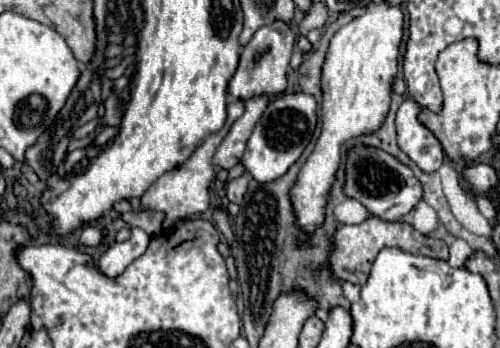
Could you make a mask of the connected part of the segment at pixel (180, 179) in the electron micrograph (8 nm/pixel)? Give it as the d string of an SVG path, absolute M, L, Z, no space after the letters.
M235 99L227 105L227 121L223 125L223 129L215 135L209 135L201 147L197 147L197 151L179 167L167 171L165 175L161 175L153 185L151 189L141 197L141 207L143 209L155 209L155 211L163 211L165 213L165 223L163 227L165 229L171 229L175 227L175 223L183 217L189 217L189 215L197 215L197 213L203 213L207 207L209 207L209 185L211 181L215 179L215 169L213 169L213 155L215 155L215 149L219 147L219 143L225 139L225 135L229 133L229 129L233 127L233 123L243 115L245 111L245 101L243 99Z

